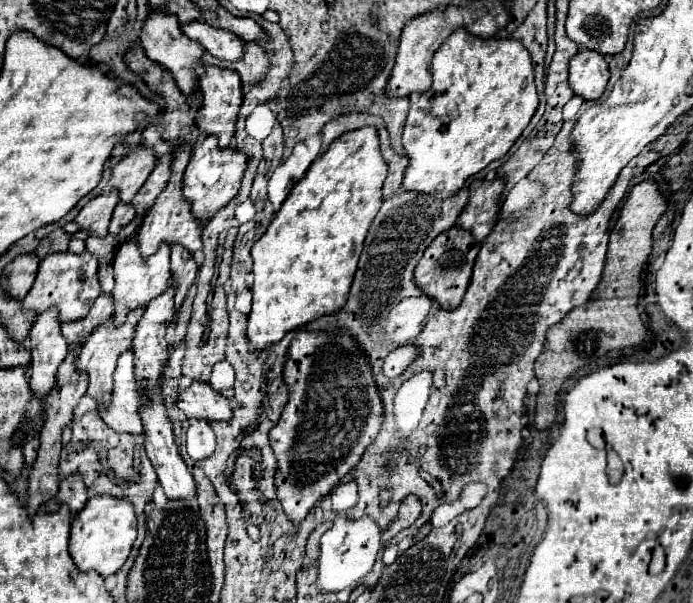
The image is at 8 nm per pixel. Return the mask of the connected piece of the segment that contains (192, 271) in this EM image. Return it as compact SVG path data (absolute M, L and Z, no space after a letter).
M174 243L174 245L172 245L172 277L174 277L176 283L178 283L176 309L180 309L180 305L182 305L184 297L186 297L190 285L192 285L194 279L196 279L196 273L198 273L198 265L196 265L192 253L190 253L186 247Z

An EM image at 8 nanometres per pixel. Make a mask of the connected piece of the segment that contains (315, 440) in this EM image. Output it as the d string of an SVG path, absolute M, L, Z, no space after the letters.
M298 331L288 349L284 377L290 389L290 401L284 407L278 425L270 431L270 445L280 465L276 477L278 499L292 523L300 525L308 511L322 497L326 497L352 467L356 467L366 447L376 439L382 425L382 401L378 397L378 389L366 355L346 333L336 333L332 337L324 331Z

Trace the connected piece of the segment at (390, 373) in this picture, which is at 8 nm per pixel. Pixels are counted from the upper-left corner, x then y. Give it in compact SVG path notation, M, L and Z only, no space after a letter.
M404 345L404 347L394 349L384 361L384 367L382 367L384 375L390 377L390 379L398 377L418 355L420 355L420 347L418 345Z

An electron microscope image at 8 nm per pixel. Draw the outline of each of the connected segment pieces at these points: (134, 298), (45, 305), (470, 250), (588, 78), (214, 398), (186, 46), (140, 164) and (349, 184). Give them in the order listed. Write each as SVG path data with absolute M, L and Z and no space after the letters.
M128 239L120 245L120 249L116 251L116 259L114 259L114 277L116 277L116 287L112 291L114 297L114 321L122 323L124 317L128 315L128 311L138 309L138 307L146 307L154 297L158 297L160 293L164 293L168 279L170 279L170 247L166 243L160 245L160 249L150 255L150 257L142 257L138 253L138 241L136 239Z
M72 251L52 253L40 261L36 281L34 281L32 289L28 291L26 299L22 301L22 305L26 309L36 311L36 313L42 313L50 307L58 307L60 315L62 315L62 323L82 319L82 317L86 317L90 307L94 305L94 301L102 293L96 273L98 273L98 259L90 251L84 251L84 253L72 253Z
M454 227L442 235L438 235L432 245L426 249L422 261L418 263L414 275L416 275L416 283L418 287L432 297L436 303L440 303L446 309L454 309L460 305L470 277L472 277L472 269L474 269L474 261L480 253L480 243L474 241L472 233L462 229L462 227Z
M580 51L570 59L570 89L584 99L600 99L610 71L604 55Z
M194 381L186 391L178 393L176 407L184 411L188 419L192 417L204 421L224 421L232 417L228 399L202 381Z
M166 9L150 11L148 17L146 17L146 23L142 27L142 33L140 33L140 45L146 53L146 57L150 61L158 63L162 69L166 69L186 95L194 93L196 83L198 83L200 57L202 57L204 49L202 49L202 45L198 45L198 41L192 41L192 39L184 37L184 33L180 31L180 23L178 23L176 15L168 13Z
M136 147L126 157L122 157L112 169L110 185L120 187L120 201L130 203L134 193L144 185L158 159L150 147Z
M364 127L338 137L330 145L330 149L310 165L306 177L302 177L302 181L294 185L290 197L274 215L274 221L270 223L268 231L252 247L254 301L246 333L250 351L260 353L270 345L278 343L288 331L324 315L332 315L346 305L366 233L382 205L382 185L386 175L388 163L380 155L378 133L374 127Z

